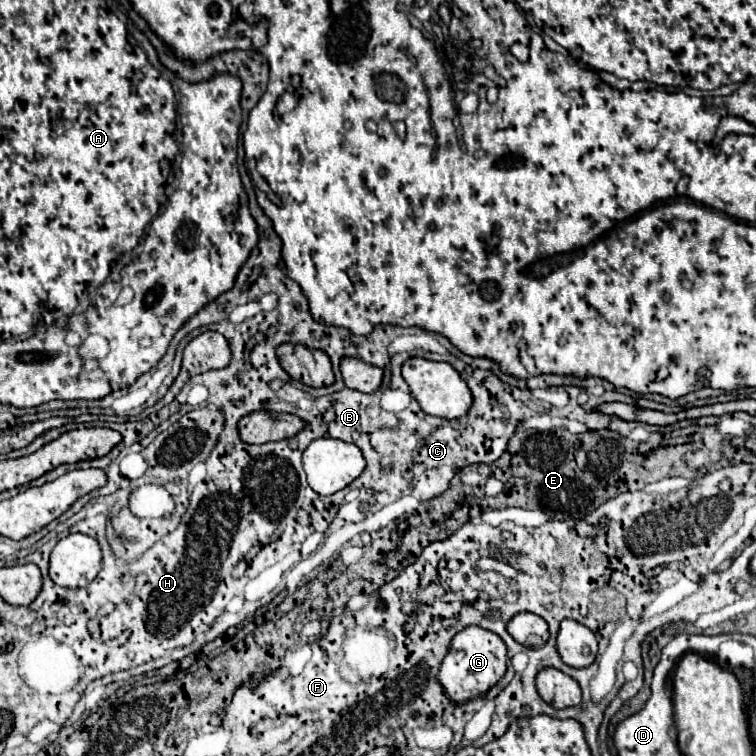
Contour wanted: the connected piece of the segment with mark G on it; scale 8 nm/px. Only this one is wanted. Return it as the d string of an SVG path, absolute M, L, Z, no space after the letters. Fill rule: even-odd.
M467 626L453 638L451 648L437 674L437 680L443 684L451 700L467 702L495 686L503 678L505 670L507 670L507 646L501 640L501 636L481 626Z

